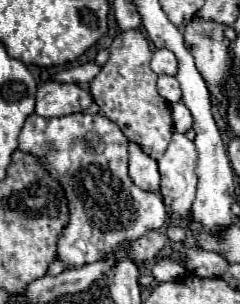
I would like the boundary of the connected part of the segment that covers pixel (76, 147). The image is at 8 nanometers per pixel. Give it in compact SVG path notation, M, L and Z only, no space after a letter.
M30 114L20 132L18 148L46 160L46 166L70 166L64 174L60 174L60 184L68 198L70 224L64 228L64 232L58 238L58 258L62 262L66 262L68 266L80 268L84 264L102 260L120 242L124 242L124 240L134 242L142 234L162 228L162 224L166 222L166 206L164 206L162 198L158 194L140 190L138 186L134 188L134 182L128 176L128 138L106 116L70 114L70 116L62 116L62 118L42 118L38 114Z

